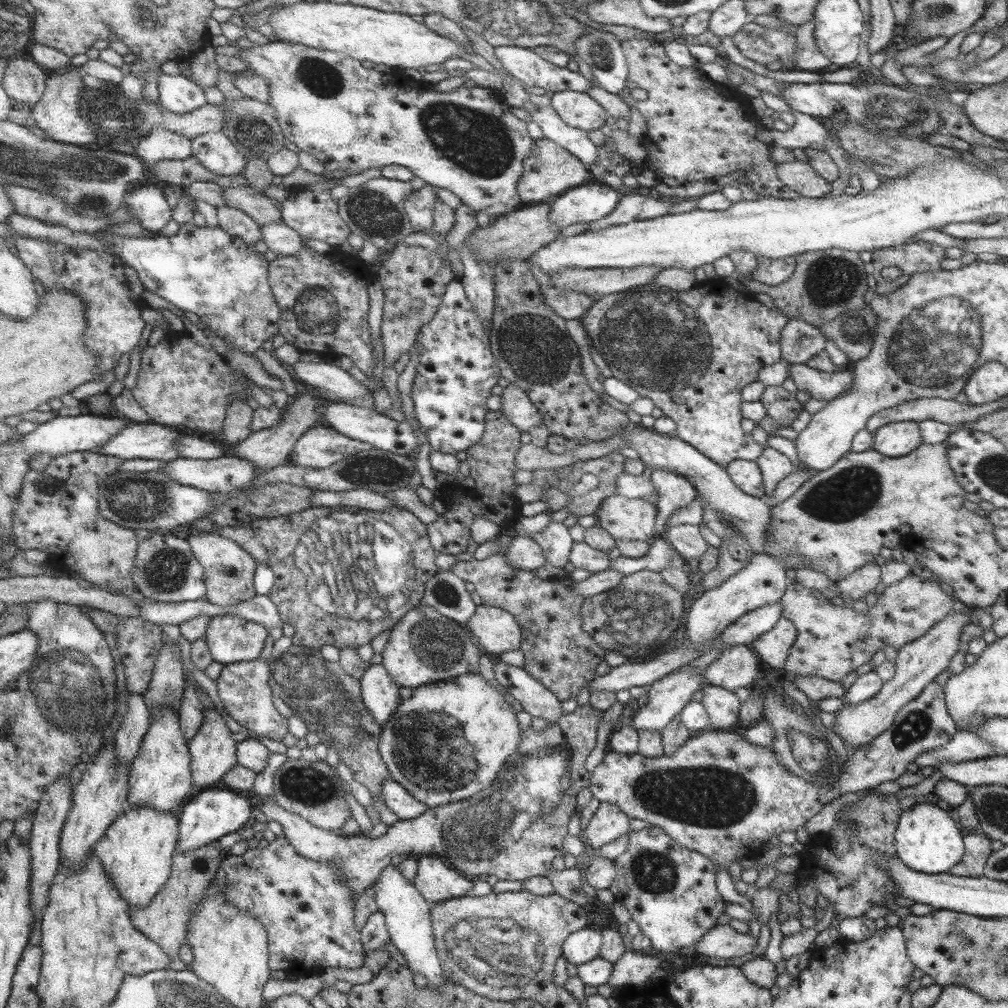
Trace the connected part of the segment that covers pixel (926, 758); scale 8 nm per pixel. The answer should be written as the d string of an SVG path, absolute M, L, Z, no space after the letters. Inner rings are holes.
M958 730L948 744L938 749L926 750L915 761L920 768L932 766L936 769L941 762L964 762L992 755L996 755L995 750L984 739L980 739L972 731Z

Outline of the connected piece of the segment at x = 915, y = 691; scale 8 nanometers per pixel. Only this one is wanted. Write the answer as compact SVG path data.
M966 606L963 612L955 612L949 617L944 617L924 636L902 646L895 662L895 676L883 684L874 699L854 707L844 707L838 710L836 713L836 734L851 751L866 746L881 737L896 721L900 710L918 699L926 687L940 673L949 668L961 647L961 634L964 626L976 621L972 607L974 606Z

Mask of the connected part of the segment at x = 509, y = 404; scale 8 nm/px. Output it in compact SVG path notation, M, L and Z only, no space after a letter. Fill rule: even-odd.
M510 383L503 388L501 396L501 411L507 415L510 422L522 432L543 424L539 410L532 404L525 390Z

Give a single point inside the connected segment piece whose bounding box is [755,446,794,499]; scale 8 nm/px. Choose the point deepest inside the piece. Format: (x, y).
(775, 466)

